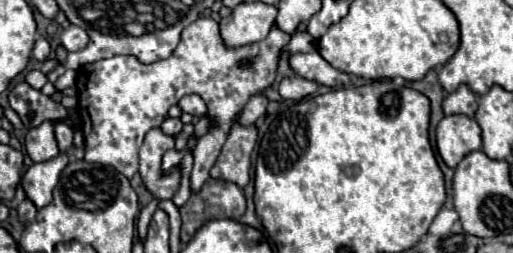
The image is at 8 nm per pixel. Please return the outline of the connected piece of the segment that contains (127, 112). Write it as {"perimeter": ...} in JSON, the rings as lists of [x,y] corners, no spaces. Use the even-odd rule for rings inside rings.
{"perimeter":[[[198,17],[182,31],[182,39],[168,59],[146,65],[134,55],[116,55],[80,67],[76,71],[76,113],[80,117],[86,145],[84,161],[110,165],[132,179],[138,171],[138,149],[144,135],[152,127],[160,127],[160,123],[168,117],[168,109],[176,105],[180,97],[198,93],[206,101],[210,117],[218,117],[218,125],[214,125],[206,137],[200,137],[192,151],[194,167],[190,173],[190,191],[198,193],[210,177],[210,169],[214,167],[224,145],[230,121],[234,121],[254,93],[264,91],[274,81],[280,49],[288,41],[290,35],[274,25],[264,41],[238,49],[226,49],[218,37],[218,23],[212,17]]]}

